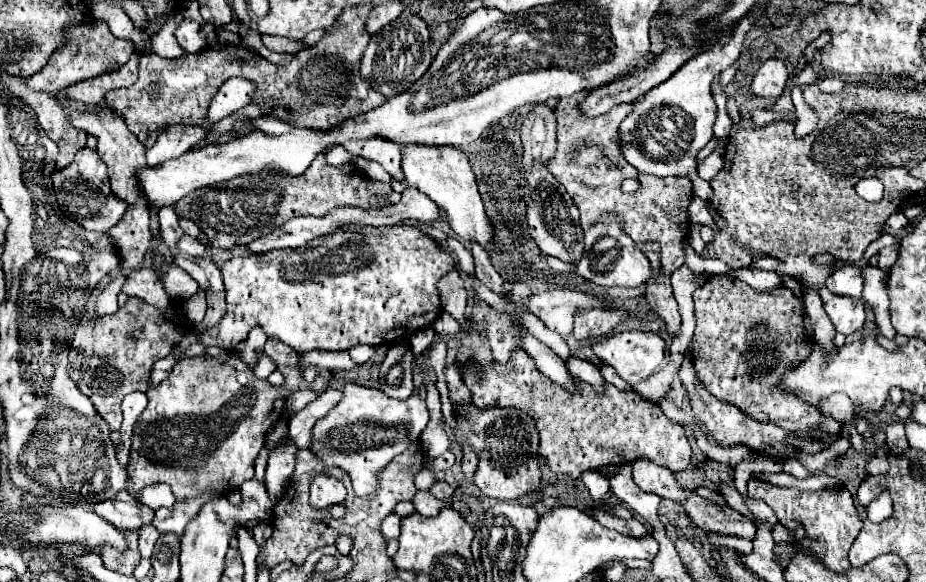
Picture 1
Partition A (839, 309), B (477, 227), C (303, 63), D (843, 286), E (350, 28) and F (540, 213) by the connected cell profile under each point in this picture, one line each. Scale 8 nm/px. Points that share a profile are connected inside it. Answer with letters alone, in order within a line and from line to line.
A
B
C E
D
F

